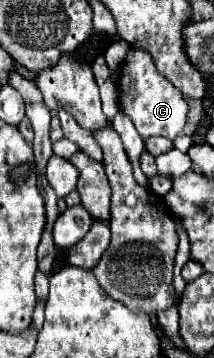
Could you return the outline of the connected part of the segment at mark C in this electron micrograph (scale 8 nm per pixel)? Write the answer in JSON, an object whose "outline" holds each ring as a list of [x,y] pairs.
{"outline":[[[140,49],[128,51],[122,69],[124,69],[124,77],[120,77],[120,85],[118,85],[120,109],[128,117],[132,117],[142,139],[162,135],[174,141],[182,133],[188,113],[188,103],[184,101],[182,93],[162,73],[158,73],[152,57]]]}

